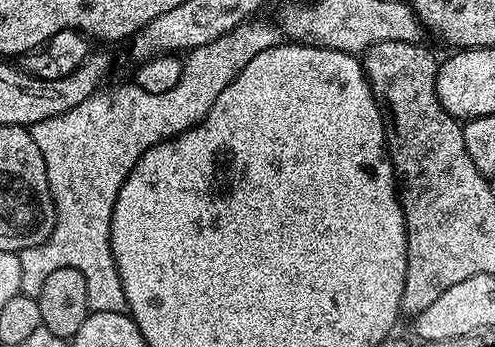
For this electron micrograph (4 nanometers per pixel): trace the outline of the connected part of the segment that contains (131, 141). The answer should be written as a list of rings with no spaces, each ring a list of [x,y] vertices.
[[[260,18],[241,23],[233,32],[223,34],[215,42],[207,46],[199,46],[188,53],[183,60],[183,74],[171,90],[164,94],[147,94],[136,82],[123,84],[110,92],[99,90],[91,98],[79,102],[75,110],[67,110],[67,114],[59,114],[55,118],[43,118],[43,122],[28,125],[29,132],[35,138],[35,146],[39,146],[39,154],[43,154],[45,164],[53,164],[53,182],[49,185],[51,198],[55,202],[55,230],[51,230],[51,238],[47,238],[39,246],[24,248],[19,253],[21,261],[21,292],[26,296],[37,296],[43,290],[43,282],[47,282],[47,274],[54,270],[74,268],[83,274],[87,282],[87,302],[90,312],[106,312],[107,314],[128,313],[127,294],[123,294],[123,282],[119,278],[119,270],[115,266],[115,258],[111,250],[111,214],[115,210],[115,200],[119,198],[119,190],[131,170],[156,144],[181,136],[188,128],[193,128],[215,106],[215,98],[231,86],[231,82],[255,58],[255,54],[263,54],[263,50],[278,48],[283,42],[283,33],[276,23],[264,24]]]

